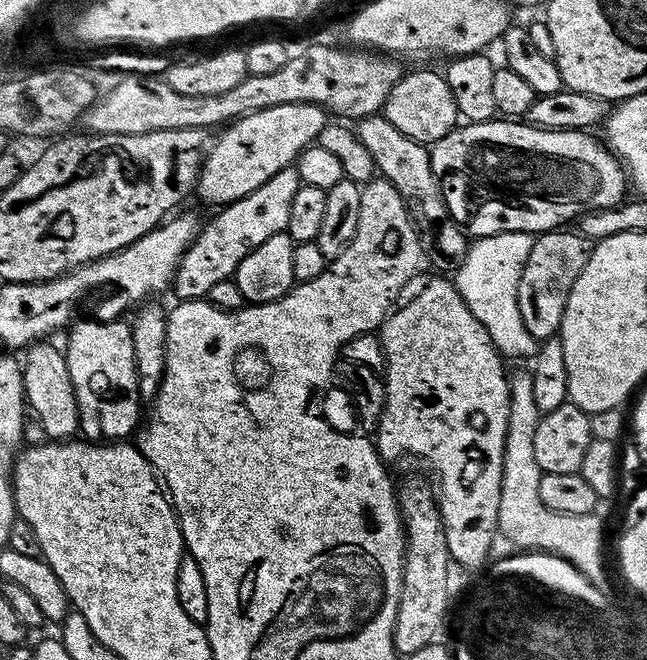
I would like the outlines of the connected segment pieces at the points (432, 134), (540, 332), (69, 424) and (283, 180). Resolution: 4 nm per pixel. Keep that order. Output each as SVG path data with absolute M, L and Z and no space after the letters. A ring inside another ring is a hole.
M405 71L384 100L382 115L391 124L398 126L398 130L402 130L402 134L406 134L406 138L425 146L435 144L458 124L454 94L450 90L447 80L439 71Z
M553 230L542 232L535 237L529 257L521 268L518 282L518 309L522 314L523 325L539 342L549 340L560 331L562 314L566 310L566 298L570 298L570 290L582 274L582 266L586 266L588 255L594 247L593 241L580 235L575 230Z
M35 342L27 346L22 356L24 373L24 398L27 407L40 419L40 428L47 439L59 442L77 435L80 427L80 411L74 394L74 382L70 382L68 358L50 342Z
M289 166L278 170L274 178L262 182L258 190L250 190L242 198L223 205L220 212L208 225L199 229L192 243L180 257L176 268L174 288L180 300L199 300L207 297L212 286L223 280L231 280L236 275L238 266L250 250L262 246L266 238L274 238L274 234L288 231L290 222L290 205L294 203L294 194L299 188L300 176L295 167Z

